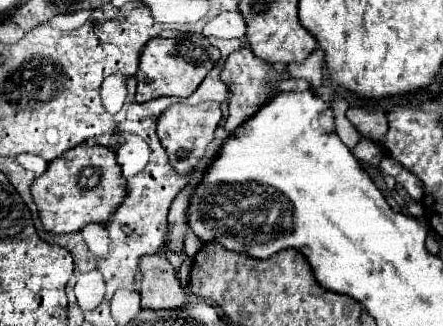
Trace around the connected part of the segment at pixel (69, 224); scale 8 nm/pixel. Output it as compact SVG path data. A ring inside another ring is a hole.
M81 143L69 149L47 165L47 171L39 175L31 185L31 195L39 207L41 223L51 233L81 231L89 223L107 223L127 193L127 181L121 175L121 167L113 149L101 145Z

